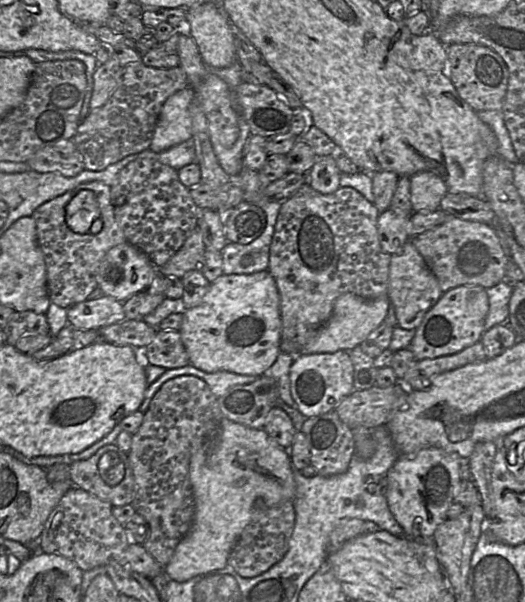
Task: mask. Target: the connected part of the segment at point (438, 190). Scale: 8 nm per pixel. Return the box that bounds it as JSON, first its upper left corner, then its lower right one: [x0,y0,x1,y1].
[410,171,448,212]

